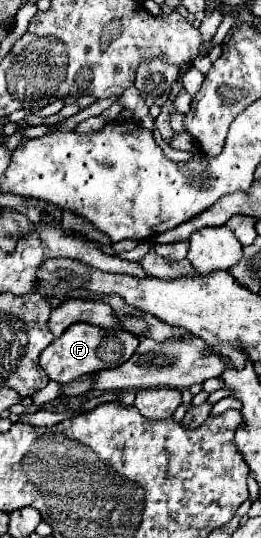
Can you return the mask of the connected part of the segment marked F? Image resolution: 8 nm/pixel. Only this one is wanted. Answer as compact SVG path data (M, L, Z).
M72 324L70 328L66 328L66 332L56 338L52 344L48 344L42 350L40 356L40 364L46 370L46 374L50 376L50 380L56 382L72 382L76 378L80 378L82 374L90 374L96 370L104 370L104 368L116 368L122 366L138 348L140 340L126 330L116 330L116 328L98 328L98 326L90 326L90 324Z

